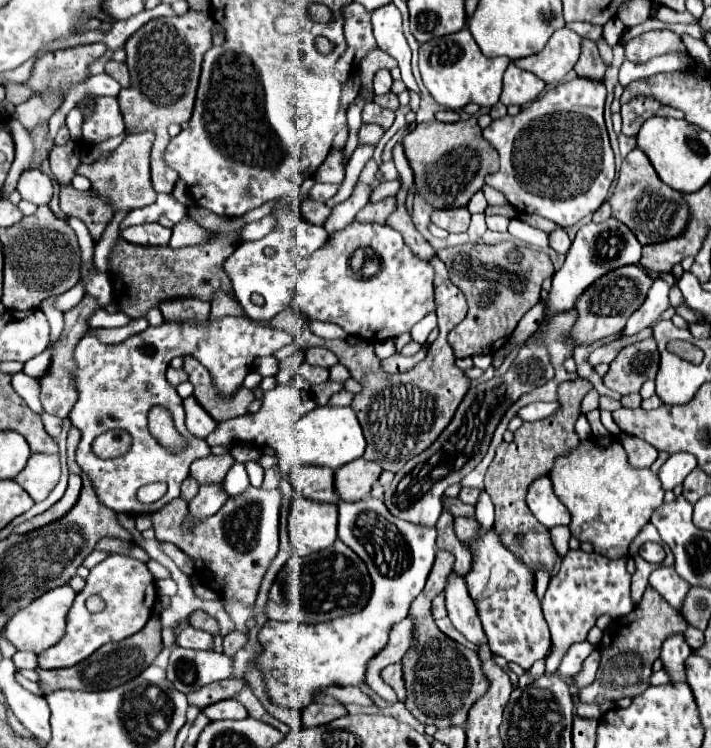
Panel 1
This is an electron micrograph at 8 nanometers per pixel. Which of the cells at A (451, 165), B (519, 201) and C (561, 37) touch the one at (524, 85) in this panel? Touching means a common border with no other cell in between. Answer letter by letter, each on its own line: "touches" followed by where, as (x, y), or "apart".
A: apart
B: touches (535, 98)
C: touches (530, 72)

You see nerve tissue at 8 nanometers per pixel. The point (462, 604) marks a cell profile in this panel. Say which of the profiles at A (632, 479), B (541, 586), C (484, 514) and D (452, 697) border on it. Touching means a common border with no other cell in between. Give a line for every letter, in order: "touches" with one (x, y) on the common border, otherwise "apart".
A: apart
B: apart
C: apart
D: touches (445, 579)

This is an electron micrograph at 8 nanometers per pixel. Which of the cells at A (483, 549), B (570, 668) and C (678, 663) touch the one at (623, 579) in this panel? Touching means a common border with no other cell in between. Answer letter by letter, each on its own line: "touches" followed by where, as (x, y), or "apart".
A: touches (547, 627)
B: touches (562, 655)
C: apart

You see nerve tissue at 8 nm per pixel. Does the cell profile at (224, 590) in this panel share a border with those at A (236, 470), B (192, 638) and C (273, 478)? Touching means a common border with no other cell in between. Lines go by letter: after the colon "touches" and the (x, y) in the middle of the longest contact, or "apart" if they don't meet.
A: touches (238, 494)
B: apart
C: touches (269, 488)

